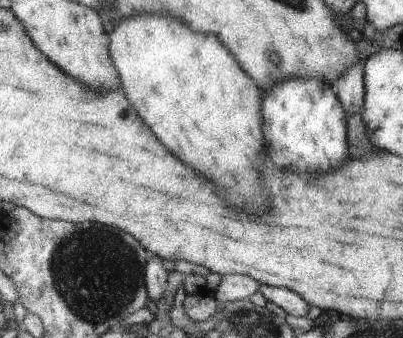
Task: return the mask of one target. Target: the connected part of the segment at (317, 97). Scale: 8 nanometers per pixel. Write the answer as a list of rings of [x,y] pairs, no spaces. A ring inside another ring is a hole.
[[[320,76],[286,78],[263,90],[264,132],[268,140],[268,154],[278,166],[312,172],[340,166],[348,158],[348,122],[343,102],[335,86]]]

